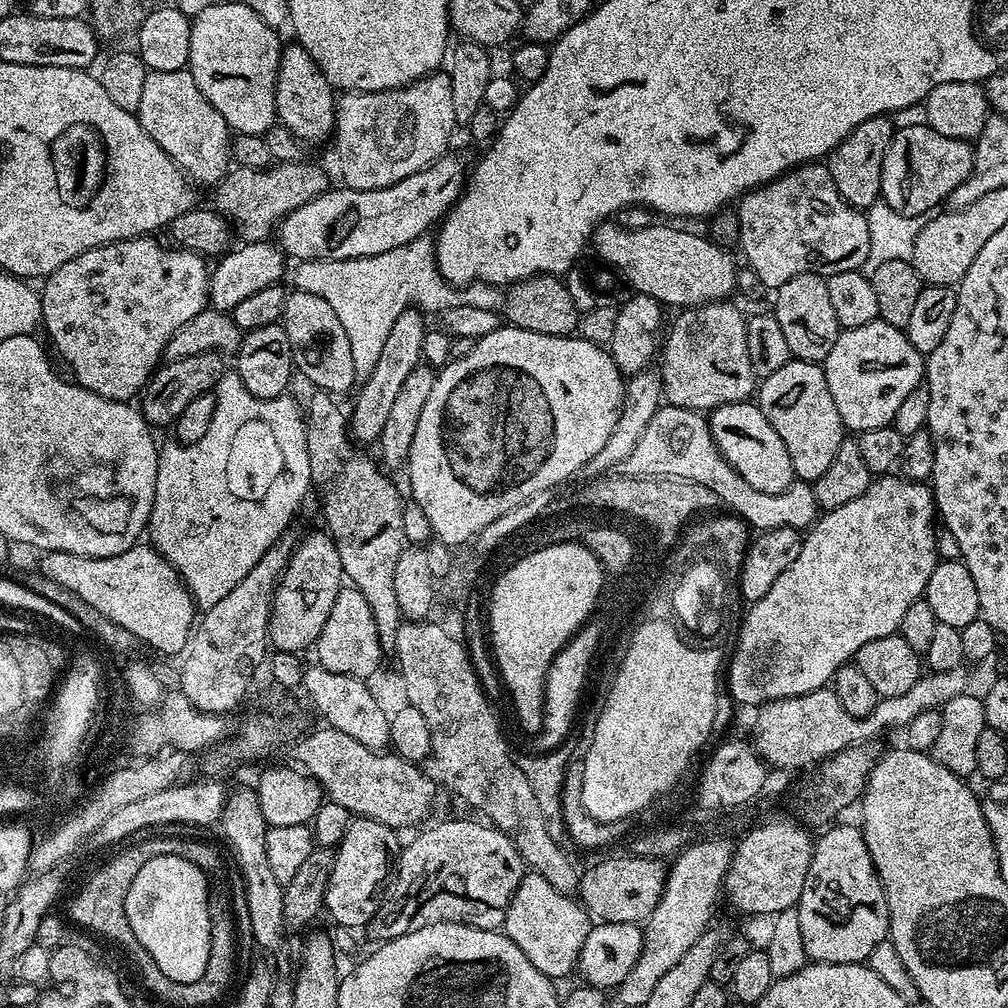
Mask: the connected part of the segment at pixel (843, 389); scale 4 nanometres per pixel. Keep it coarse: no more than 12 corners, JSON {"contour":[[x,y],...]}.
{"contour":[[877,318],[822,362],[849,433],[891,425],[925,353]]}

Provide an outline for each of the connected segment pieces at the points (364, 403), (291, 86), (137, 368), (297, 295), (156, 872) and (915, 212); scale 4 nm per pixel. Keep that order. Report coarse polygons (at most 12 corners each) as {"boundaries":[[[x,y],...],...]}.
{"boundaries":[[[398,314],[355,393],[350,435],[375,445],[406,374],[421,363],[426,319]],[[302,45],[280,54],[276,119],[305,145],[336,131],[331,82]],[[152,236],[58,266],[40,318],[71,379],[139,397],[209,307],[210,264]],[[289,291],[282,323],[313,389],[353,391],[350,338],[326,298]],[[152,860],[126,918],[159,969],[195,984],[211,954],[210,886]],[[895,129],[881,199],[938,208],[972,172],[969,141]]]}

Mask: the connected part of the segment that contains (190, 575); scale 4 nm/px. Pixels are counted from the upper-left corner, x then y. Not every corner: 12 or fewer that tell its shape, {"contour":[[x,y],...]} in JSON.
{"contour":[[228,370],[160,448],[147,526],[200,610],[313,487],[292,394]]}

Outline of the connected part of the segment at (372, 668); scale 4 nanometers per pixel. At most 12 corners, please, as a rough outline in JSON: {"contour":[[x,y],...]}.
{"contour":[[341,588],[315,663],[367,681],[382,653],[374,614]]}

